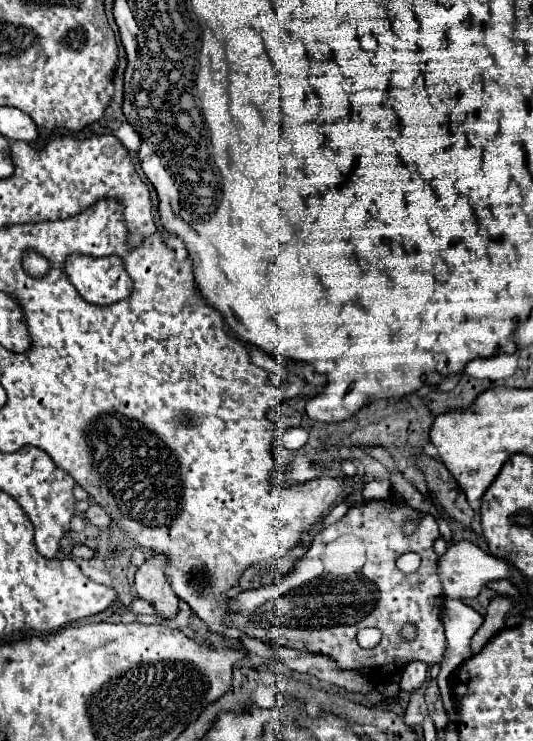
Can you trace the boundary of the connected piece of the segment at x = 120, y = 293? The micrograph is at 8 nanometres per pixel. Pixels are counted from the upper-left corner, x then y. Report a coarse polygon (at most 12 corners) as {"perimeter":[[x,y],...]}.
{"perimeter":[[115,255],[65,259],[65,275],[85,301],[129,297],[131,277]]}

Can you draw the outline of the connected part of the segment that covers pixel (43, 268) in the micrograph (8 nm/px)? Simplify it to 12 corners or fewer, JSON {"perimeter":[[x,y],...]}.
{"perimeter":[[29,251],[23,267],[33,277],[47,275],[49,263]]}

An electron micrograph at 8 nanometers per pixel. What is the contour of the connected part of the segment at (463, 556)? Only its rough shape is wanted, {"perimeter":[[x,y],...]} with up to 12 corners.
{"perimeter":[[469,541],[439,559],[447,599],[477,597],[509,567]]}

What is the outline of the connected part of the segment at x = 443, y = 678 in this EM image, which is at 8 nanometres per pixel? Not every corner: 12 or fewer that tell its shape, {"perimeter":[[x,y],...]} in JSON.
{"perimeter":[[447,601],[447,649],[439,689],[451,723],[459,723],[449,677],[473,655],[471,639],[483,615],[463,601]]}

